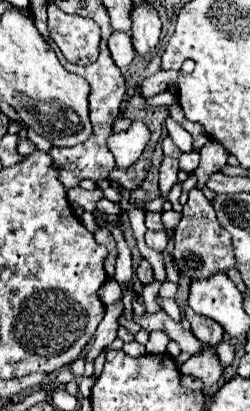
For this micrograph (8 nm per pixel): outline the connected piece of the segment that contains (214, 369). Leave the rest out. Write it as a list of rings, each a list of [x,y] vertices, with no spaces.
[[[206,348],[206,352],[202,352],[202,356],[192,356],[190,360],[186,360],[180,366],[180,372],[202,380],[202,392],[204,394],[208,394],[218,384],[218,380],[222,378],[222,366],[218,362],[216,352],[210,348]]]

